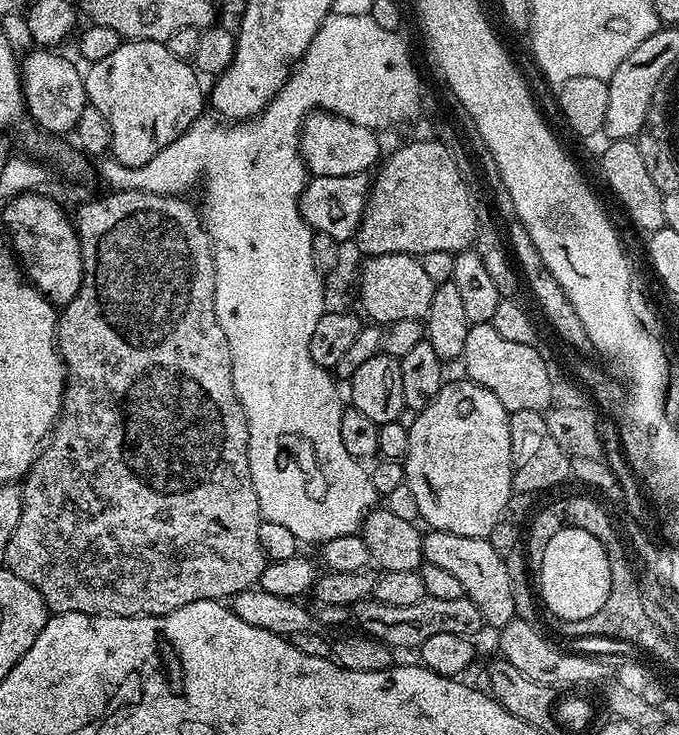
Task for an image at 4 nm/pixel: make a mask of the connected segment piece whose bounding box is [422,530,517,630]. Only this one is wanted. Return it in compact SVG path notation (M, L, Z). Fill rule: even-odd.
M435 530L425 531L423 537L424 563L439 566L449 574L454 574L454 578L458 578L458 582L462 585L465 596L470 602L474 602L474 606L478 606L485 621L489 625L493 624L493 629L504 628L506 622L517 619L512 579L506 570L506 562L498 554L496 545L491 539Z

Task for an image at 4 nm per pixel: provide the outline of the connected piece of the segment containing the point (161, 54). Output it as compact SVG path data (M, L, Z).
M126 40L118 46L118 50L112 51L107 58L102 58L102 62L88 64L84 72L86 94L88 95L89 104L92 104L106 117L106 122L110 122L111 159L116 160L122 166L130 166L131 168L134 166L146 166L146 162L150 162L150 158L154 158L154 154L158 154L158 150L166 150L166 146L170 146L170 142L177 140L195 120L201 119L203 112L200 111L203 110L204 104L206 108L206 88L203 88L200 83L202 83L202 80L195 67L189 61L170 54L167 43L162 40Z

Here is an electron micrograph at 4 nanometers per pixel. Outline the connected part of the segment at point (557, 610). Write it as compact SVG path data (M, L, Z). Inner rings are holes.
M577 528L558 530L558 534L554 534L554 538L550 539L546 550L543 551L538 577L540 577L538 596L543 607L545 604L558 619L569 620L572 624L578 623L579 620L580 623L586 622L594 614L598 614L602 610L602 606L606 606L606 598L610 598L612 579L610 578L610 562L606 558L606 550L602 546L602 542L598 542L598 538L594 538L594 534L586 534L586 530Z

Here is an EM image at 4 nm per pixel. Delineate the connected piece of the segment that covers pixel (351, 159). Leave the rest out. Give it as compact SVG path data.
M317 110L311 112L300 127L300 156L312 176L358 176L367 173L367 168L371 169L381 159L376 136L367 124Z

